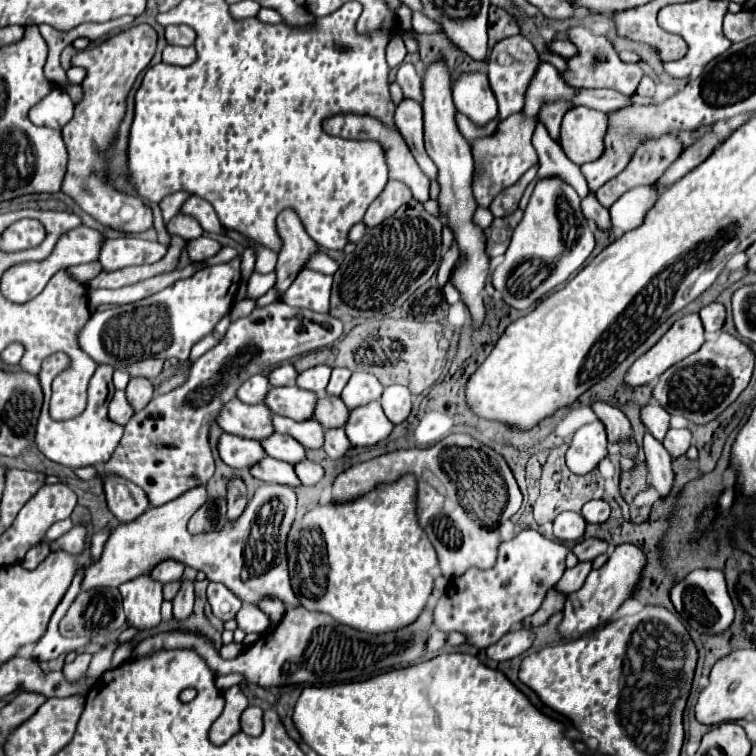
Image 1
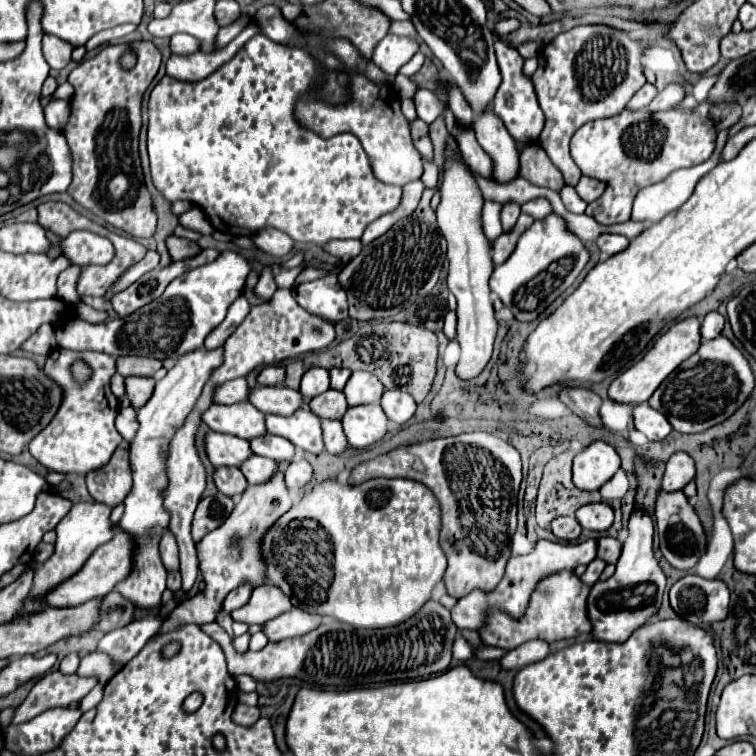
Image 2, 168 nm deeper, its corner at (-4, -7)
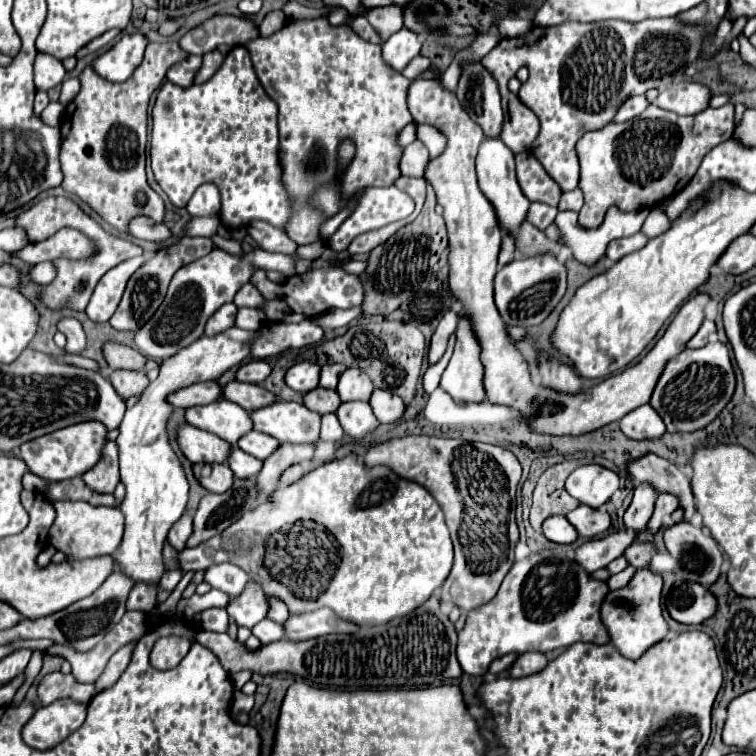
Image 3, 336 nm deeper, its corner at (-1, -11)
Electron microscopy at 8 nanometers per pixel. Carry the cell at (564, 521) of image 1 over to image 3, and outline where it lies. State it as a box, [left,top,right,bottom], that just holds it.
[542,515,578,543]

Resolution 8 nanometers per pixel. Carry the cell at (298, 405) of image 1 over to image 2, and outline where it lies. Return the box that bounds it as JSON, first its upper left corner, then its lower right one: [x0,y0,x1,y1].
[249,385,301,415]

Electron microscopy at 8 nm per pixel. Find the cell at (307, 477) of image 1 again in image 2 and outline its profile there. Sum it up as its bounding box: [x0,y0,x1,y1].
[285,459,313,489]

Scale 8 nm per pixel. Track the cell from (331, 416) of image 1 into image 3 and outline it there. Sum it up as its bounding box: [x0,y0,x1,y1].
[304,389,340,415]

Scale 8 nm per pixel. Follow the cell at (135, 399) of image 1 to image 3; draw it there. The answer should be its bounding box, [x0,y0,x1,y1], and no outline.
[110,371,150,399]

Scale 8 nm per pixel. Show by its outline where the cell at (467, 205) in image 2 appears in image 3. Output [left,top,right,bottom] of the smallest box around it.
[440,315,484,399]

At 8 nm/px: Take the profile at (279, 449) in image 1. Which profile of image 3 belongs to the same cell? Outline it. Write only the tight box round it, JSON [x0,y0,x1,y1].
[238,431,280,461]

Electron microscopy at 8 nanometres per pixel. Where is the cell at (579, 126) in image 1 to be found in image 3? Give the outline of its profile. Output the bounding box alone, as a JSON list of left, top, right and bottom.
[578,103,734,227]

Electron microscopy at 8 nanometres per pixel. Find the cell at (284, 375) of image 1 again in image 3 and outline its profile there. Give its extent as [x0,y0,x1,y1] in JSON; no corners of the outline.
[236,361,272,385]

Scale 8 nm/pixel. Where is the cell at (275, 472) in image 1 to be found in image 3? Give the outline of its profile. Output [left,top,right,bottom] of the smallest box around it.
[228,447,262,479]

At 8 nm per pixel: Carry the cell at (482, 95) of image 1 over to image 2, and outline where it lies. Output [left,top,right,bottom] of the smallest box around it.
[473,109,519,183]

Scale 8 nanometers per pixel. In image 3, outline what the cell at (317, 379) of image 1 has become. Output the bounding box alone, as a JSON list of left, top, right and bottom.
[286,361,320,395]

